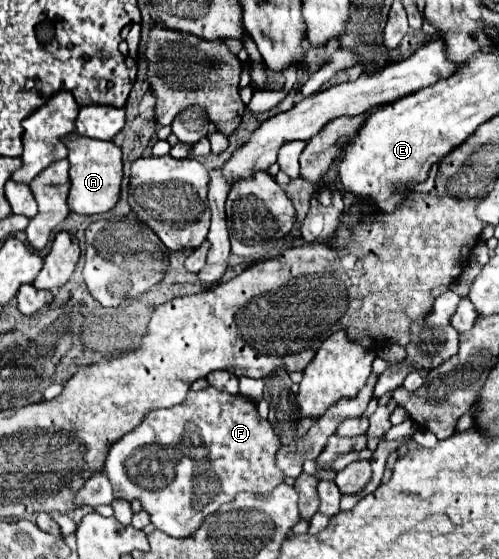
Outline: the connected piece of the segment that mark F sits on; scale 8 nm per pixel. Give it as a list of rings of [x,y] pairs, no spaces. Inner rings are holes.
[[[208,387],[190,391],[180,405],[148,413],[136,429],[110,447],[104,473],[114,487],[114,497],[128,503],[138,499],[142,509],[150,513],[156,529],[172,537],[190,537],[210,513],[220,509],[220,505],[234,501],[238,493],[248,491],[258,499],[264,499],[282,485],[284,473],[276,467],[278,449],[280,439],[270,423],[258,415],[254,401],[244,395],[220,393]]]

